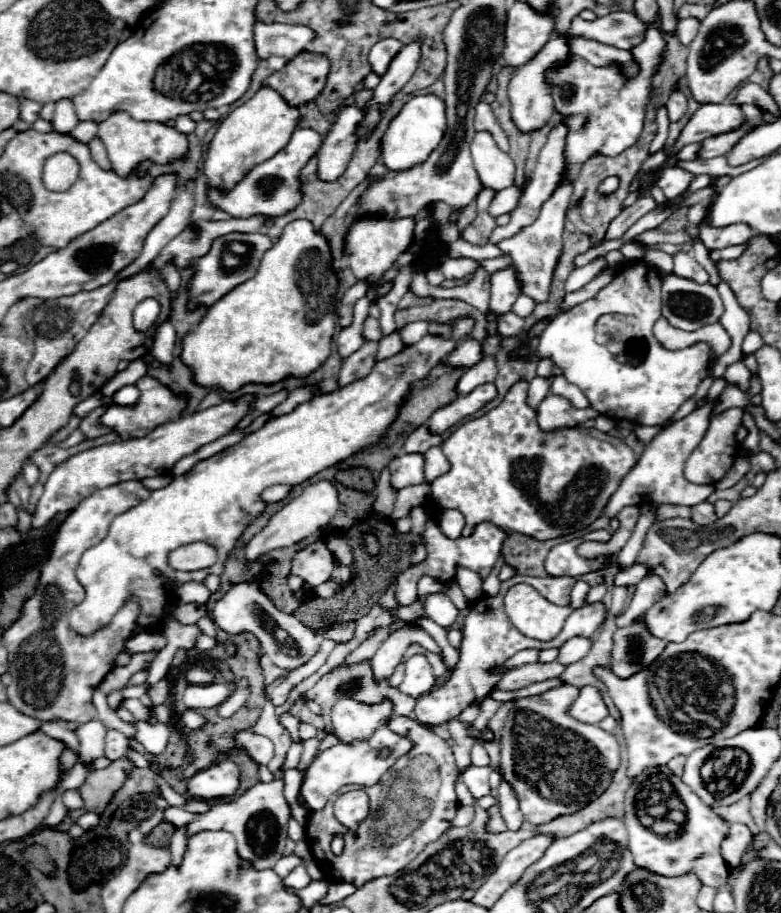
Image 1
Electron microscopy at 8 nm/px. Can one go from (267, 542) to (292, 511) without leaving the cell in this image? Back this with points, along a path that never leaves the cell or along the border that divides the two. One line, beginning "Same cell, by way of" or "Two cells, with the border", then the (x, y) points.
Same cell, by way of (274, 539)

